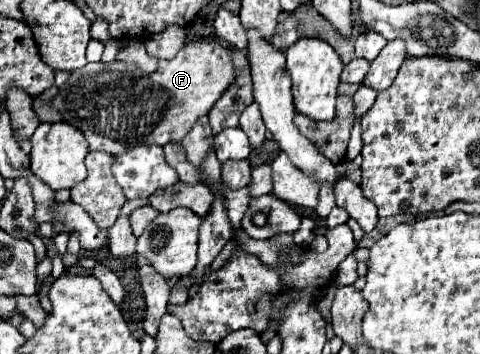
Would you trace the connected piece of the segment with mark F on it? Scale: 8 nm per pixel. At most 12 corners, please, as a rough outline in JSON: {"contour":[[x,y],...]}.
{"contour":[[189,40],[147,74],[71,72],[51,106],[89,150],[181,142],[233,82],[229,50]]}

